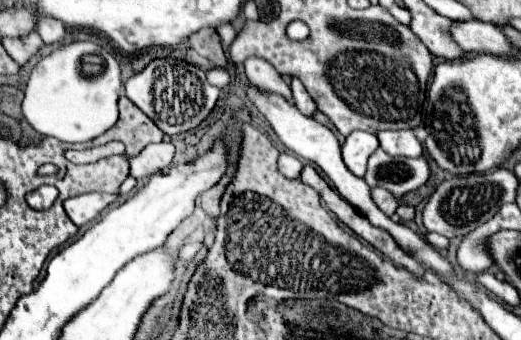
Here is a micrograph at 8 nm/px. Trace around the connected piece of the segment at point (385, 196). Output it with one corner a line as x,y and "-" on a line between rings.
381,187
371,189
371,193
373,193
373,201
379,205
379,209
381,209
385,215
393,215
393,213
395,213
395,209
397,209
397,205
399,205
399,199
393,197
393,193
389,193
389,191
381,189

